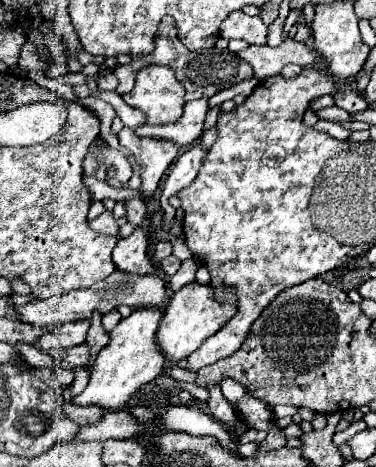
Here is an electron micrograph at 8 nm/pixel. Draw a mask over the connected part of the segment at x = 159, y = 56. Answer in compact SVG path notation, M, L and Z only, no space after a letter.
M166 16L160 22L160 28L156 32L156 48L150 54L140 54L140 56L132 56L130 64L118 64L114 68L114 74L118 76L120 84L116 88L118 94L124 94L132 88L134 84L134 74L150 64L166 64L174 70L174 74L178 76L178 82L184 86L186 94L184 100L198 100L198 98L210 98L216 92L230 88L242 80L246 80L246 62L238 58L238 54L230 52L230 50L220 50L220 48L210 48L204 52L190 52L188 48L182 46L182 42L178 44L178 36L176 36L176 24L170 16Z

